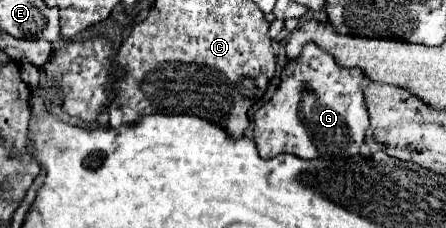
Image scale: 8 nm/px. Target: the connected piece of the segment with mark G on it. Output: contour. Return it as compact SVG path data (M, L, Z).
M313 43L305 45L303 55L297 61L289 61L281 73L281 83L271 101L255 113L255 145L263 159L271 159L281 153L293 153L301 159L337 159L359 155L365 131L369 127L369 115L365 109L363 87L365 75L361 69L341 69L329 53L317 49Z

